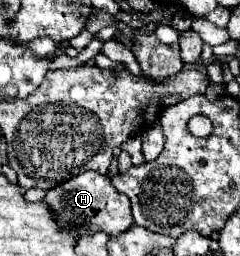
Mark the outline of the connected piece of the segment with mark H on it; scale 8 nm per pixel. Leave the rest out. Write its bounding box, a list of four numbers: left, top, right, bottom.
[44,172,134,236]

